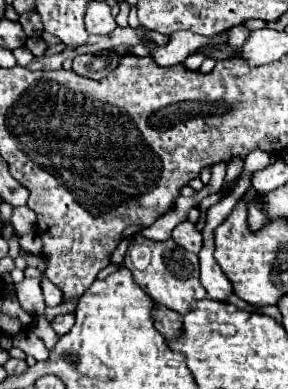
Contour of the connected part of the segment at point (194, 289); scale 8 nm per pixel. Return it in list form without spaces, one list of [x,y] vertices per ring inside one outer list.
[[[137,235],[135,243],[147,243],[151,247],[153,257],[151,257],[149,267],[143,269],[143,271],[137,271],[129,257],[125,257],[123,265],[127,269],[131,269],[135,281],[145,289],[145,293],[149,293],[149,297],[153,297],[155,303],[165,305],[169,309],[175,309],[181,315],[187,315],[187,313],[191,313],[191,309],[193,309],[191,305],[197,299],[205,299],[207,297],[203,285],[199,283],[199,259],[197,259],[197,255],[181,249],[179,245],[173,243],[173,239],[167,239],[167,241],[147,241],[141,235]]]

